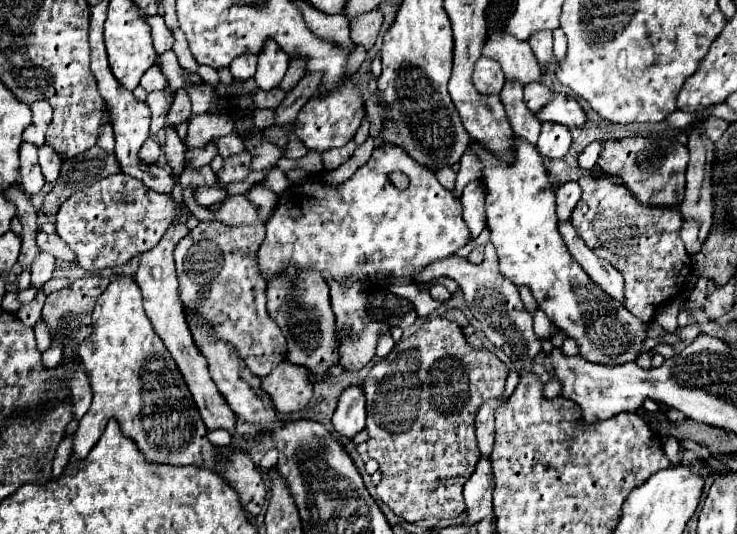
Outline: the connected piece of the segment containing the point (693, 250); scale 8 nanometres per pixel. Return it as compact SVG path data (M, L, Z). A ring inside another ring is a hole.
M683 222L681 240L685 242L685 248L689 254L697 254L701 250L701 242L697 242L697 232L699 232L697 222Z

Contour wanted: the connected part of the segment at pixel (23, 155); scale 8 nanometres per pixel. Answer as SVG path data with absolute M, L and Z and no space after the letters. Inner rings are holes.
M23 142L19 150L21 166L19 166L19 186L25 194L35 194L45 184L45 178L41 174L41 168L37 164L37 146Z

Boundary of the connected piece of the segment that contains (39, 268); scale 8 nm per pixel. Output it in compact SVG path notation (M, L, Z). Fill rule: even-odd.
M41 252L31 264L31 288L41 288L51 278L53 268L55 268L55 258Z

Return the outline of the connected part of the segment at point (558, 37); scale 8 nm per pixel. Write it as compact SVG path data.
M561 28L553 31L553 53L557 61L561 60L567 52L567 38Z

